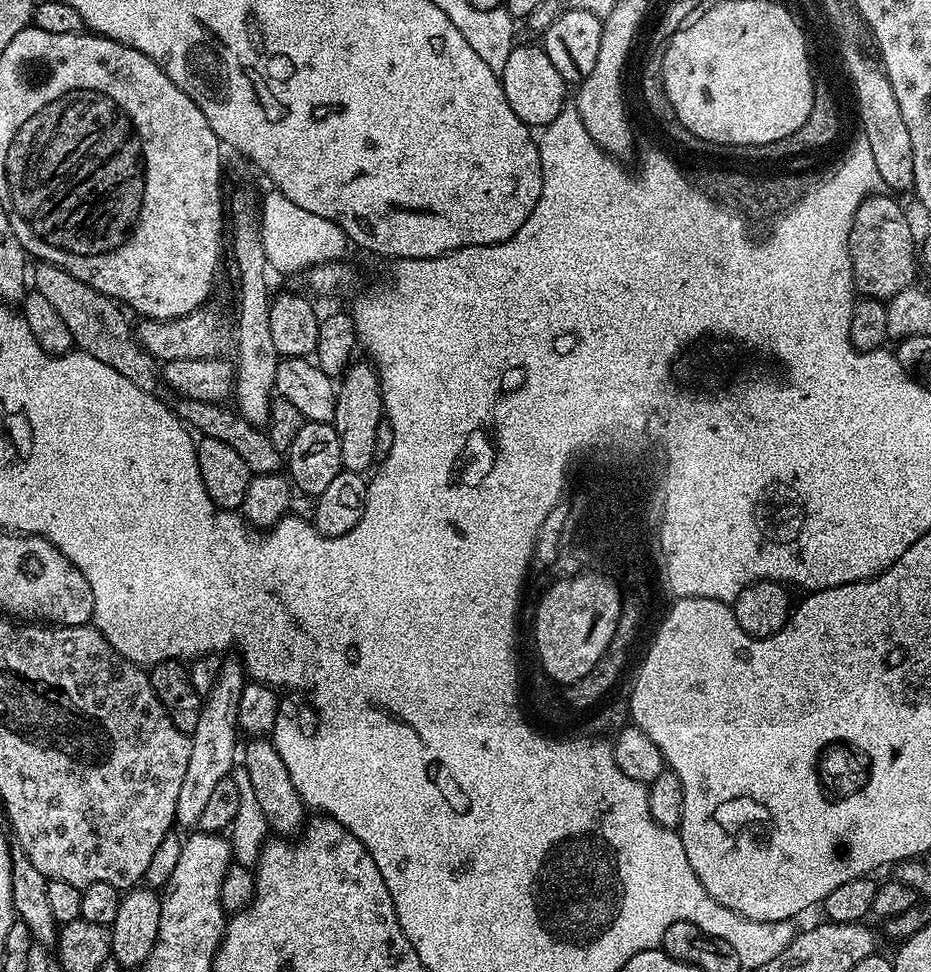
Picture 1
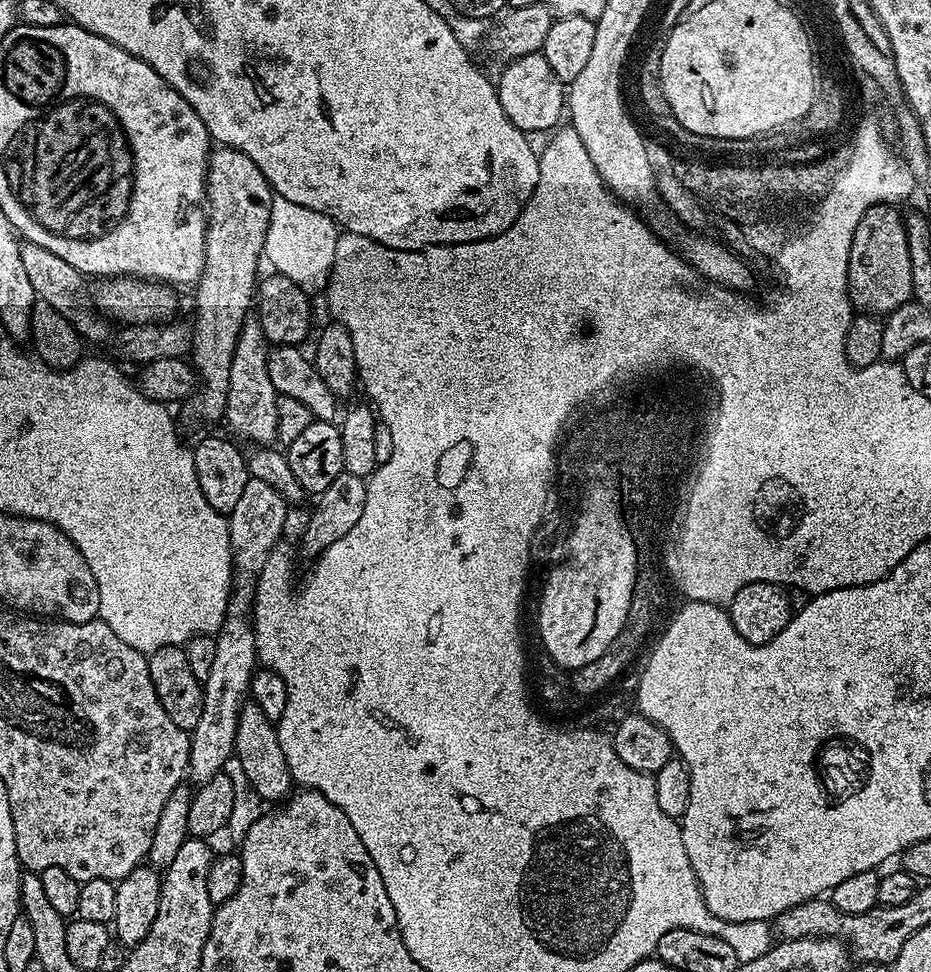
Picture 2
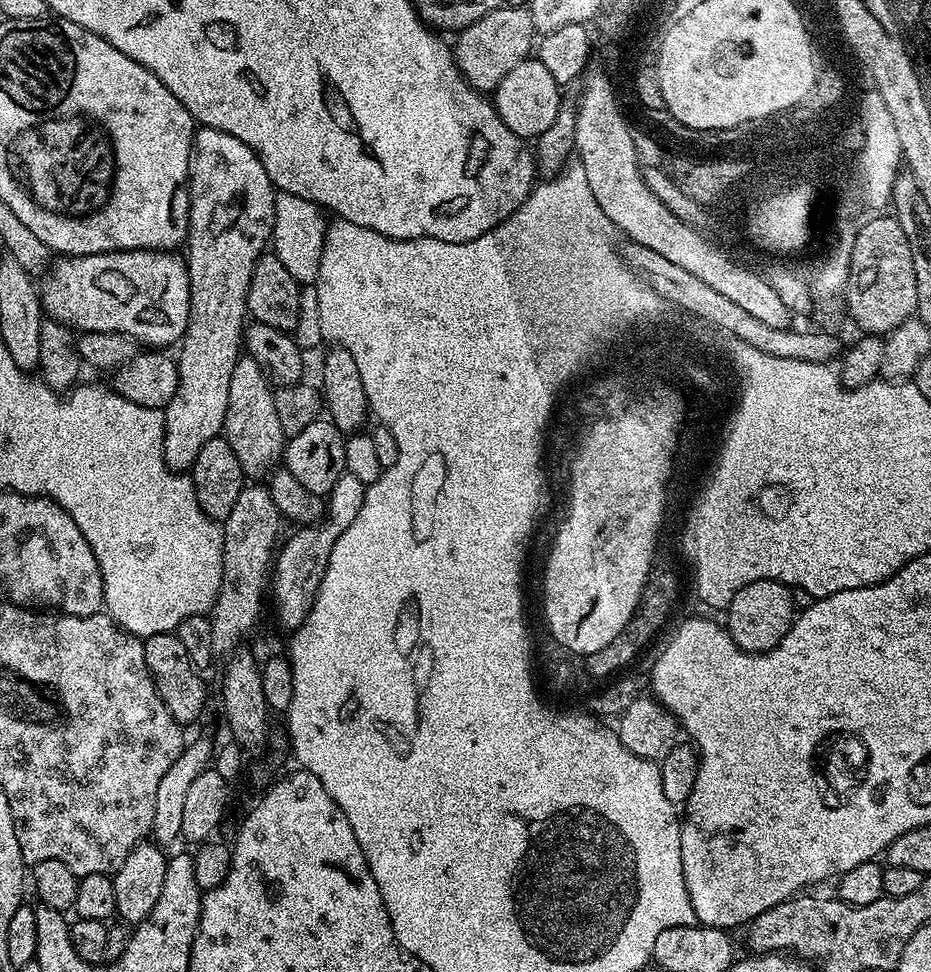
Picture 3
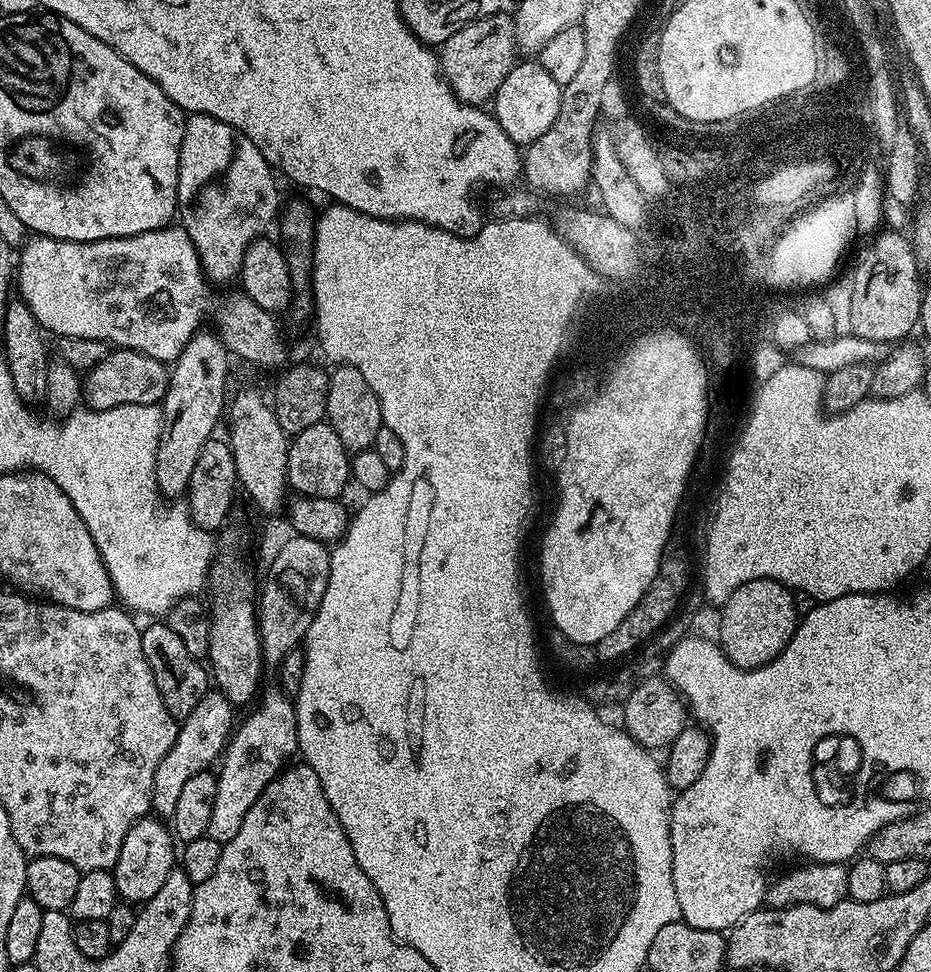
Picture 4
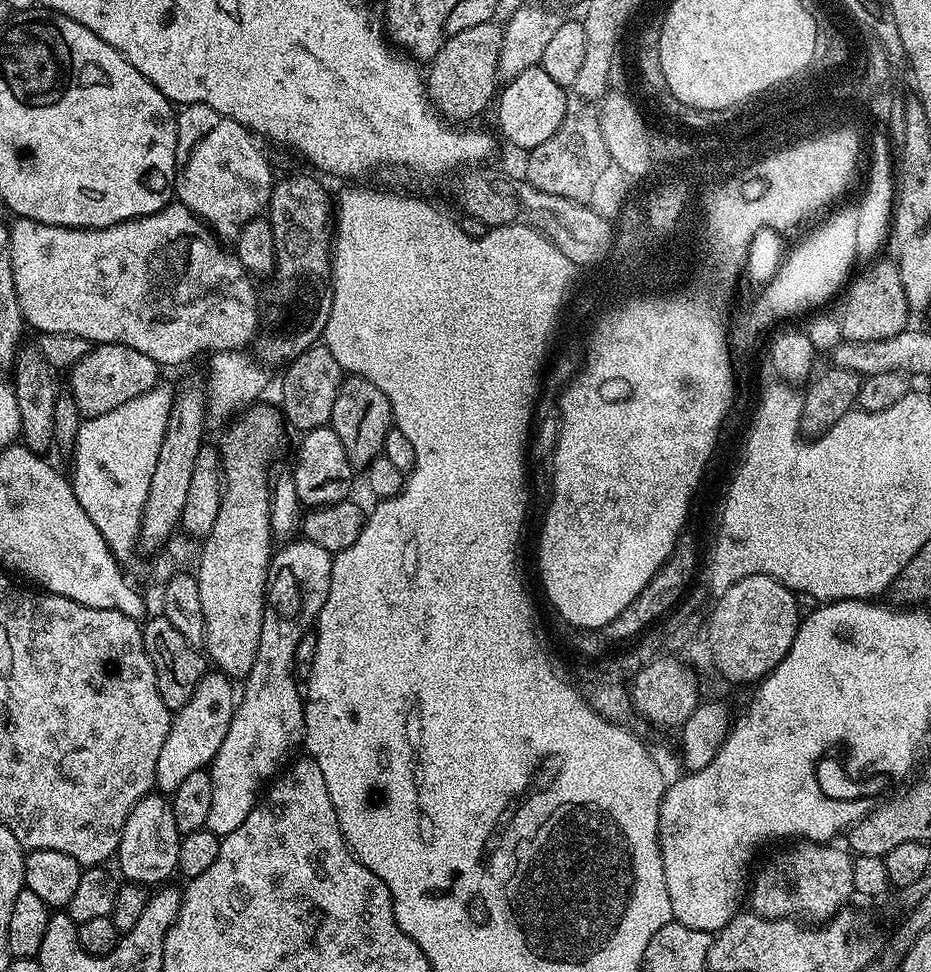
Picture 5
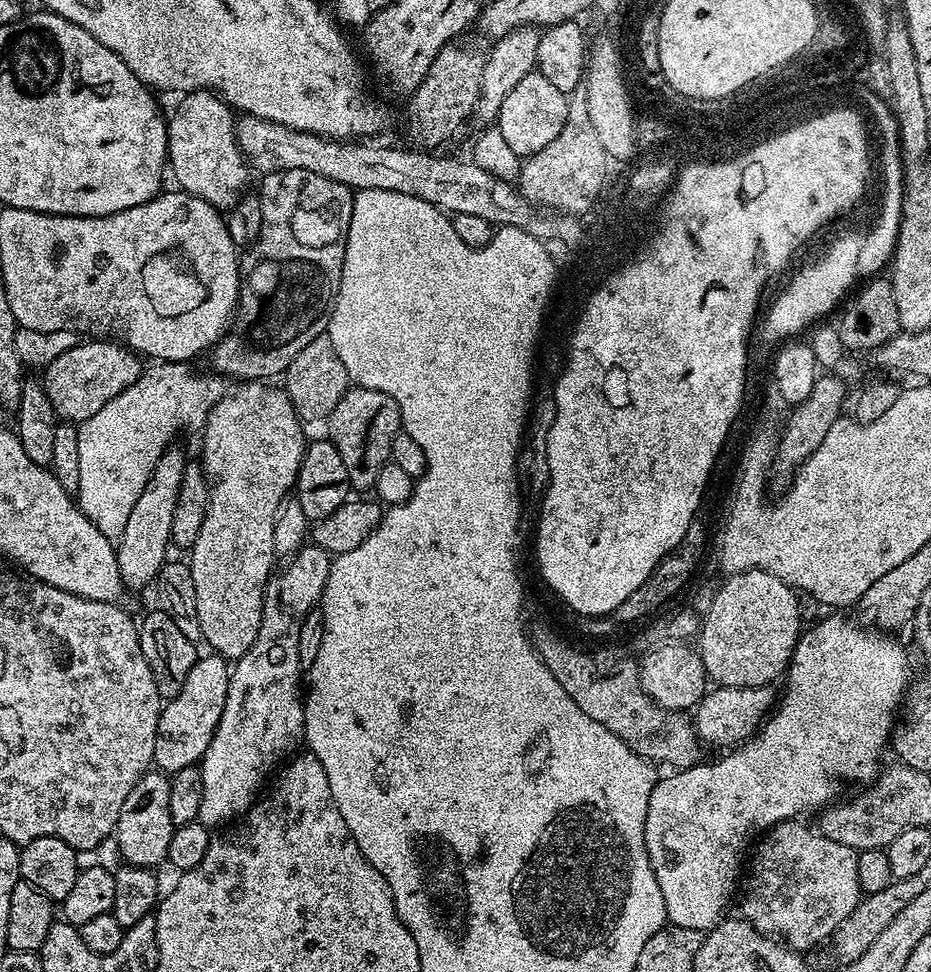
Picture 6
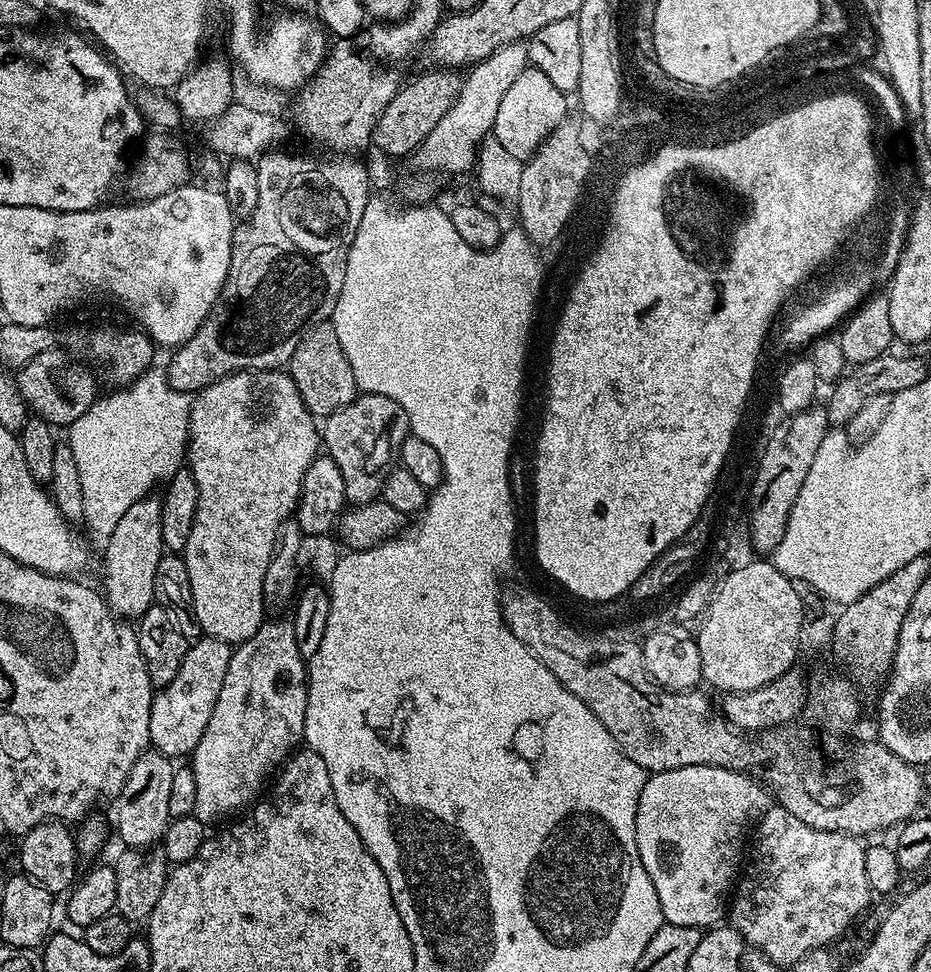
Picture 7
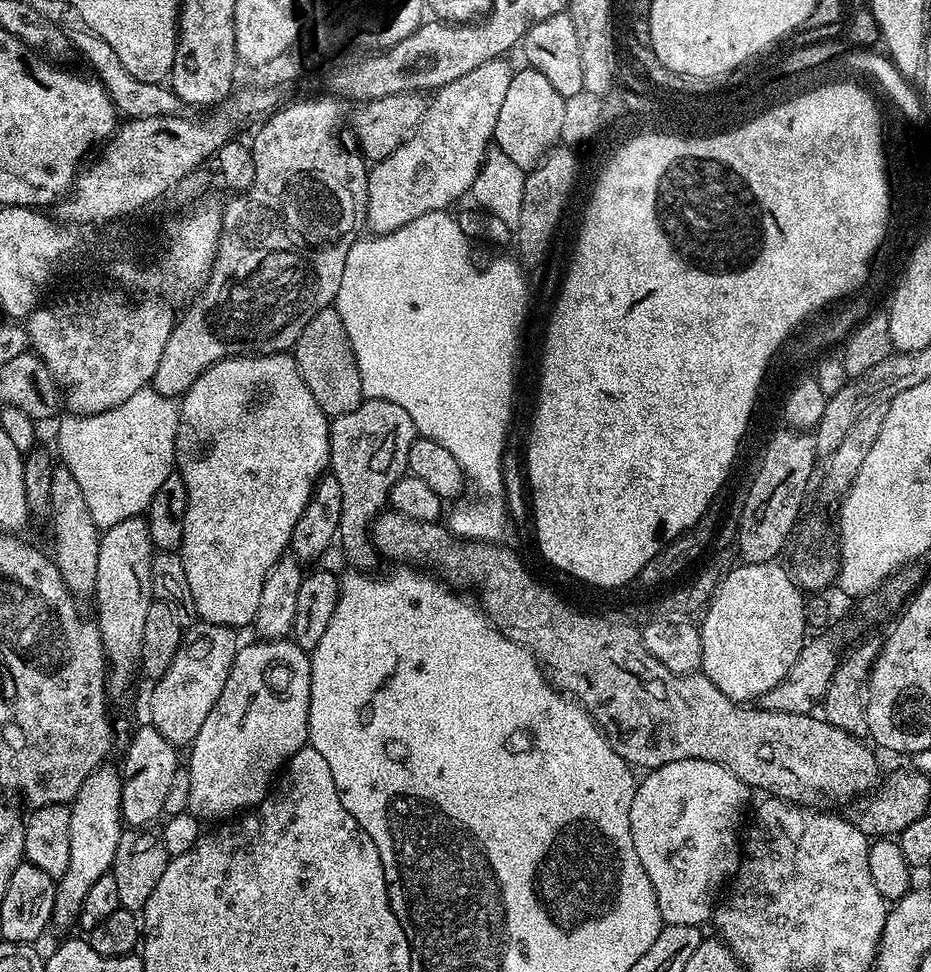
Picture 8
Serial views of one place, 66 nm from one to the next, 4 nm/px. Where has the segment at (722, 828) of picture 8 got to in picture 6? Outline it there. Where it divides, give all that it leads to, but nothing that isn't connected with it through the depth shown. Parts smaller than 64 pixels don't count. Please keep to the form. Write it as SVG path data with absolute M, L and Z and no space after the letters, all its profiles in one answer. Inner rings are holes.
M848 614L828 615L816 620L811 626L805 627L801 631L800 641L796 643L796 649L792 651L792 662L788 665L786 673L788 685L785 686L784 692L782 688L782 695L779 697L774 711L764 721L755 736L743 741L739 746L733 747L727 754L721 755L724 756L721 760L716 760L713 764L701 762L692 768L673 771L668 774L672 776L666 777L665 780L664 777L657 779L654 790L650 794L650 804L646 810L644 841L646 842L646 854L650 858L650 866L654 870L654 878L658 878L658 890L662 890L662 899L666 902L668 924L677 924L683 928L698 930L703 934L725 919L727 912L724 911L728 908L728 899L731 898L732 891L734 891L733 896L737 891L738 881L742 876L742 865L745 863L746 853L749 851L754 837L782 820L794 820L801 815L800 800L808 800L808 796L804 796L804 788L808 788L808 792L812 792L812 784L816 784L816 780L820 780L820 768L844 768L844 772L848 772L848 776L864 776L867 779L868 772L878 772L880 755L883 754L884 748L886 752L890 744L894 717L910 687L908 656L904 653L903 646L891 635L873 630L855 619L852 621L850 617L844 616Z

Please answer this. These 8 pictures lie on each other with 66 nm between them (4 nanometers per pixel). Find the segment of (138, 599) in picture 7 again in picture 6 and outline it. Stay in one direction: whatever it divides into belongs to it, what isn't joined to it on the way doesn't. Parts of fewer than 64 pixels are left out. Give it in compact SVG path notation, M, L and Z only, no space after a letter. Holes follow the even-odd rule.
M170 446L162 458L158 458L158 466L154 466L138 502L134 502L134 510L130 510L130 518L126 518L126 526L115 541L118 570L125 589L144 588L147 584L149 587L155 581L161 566L169 559L174 506L178 504L182 474L189 463L183 450L176 447Z

